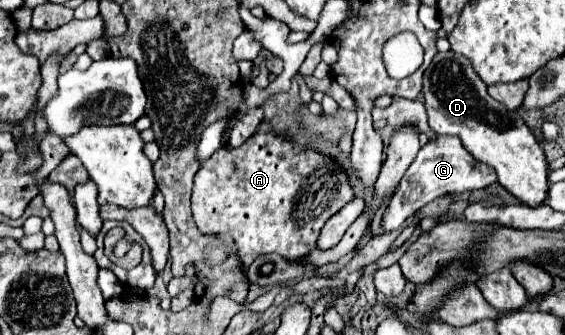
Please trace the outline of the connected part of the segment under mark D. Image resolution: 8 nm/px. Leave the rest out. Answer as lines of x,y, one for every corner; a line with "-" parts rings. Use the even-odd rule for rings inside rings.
436,53
422,77
422,97
428,123
438,135
454,135
474,155
474,159
490,165
502,187
528,207
538,207
548,195
548,165
544,167
544,151
532,131
516,111
508,111
492,99
484,81
476,75
470,61
458,53

